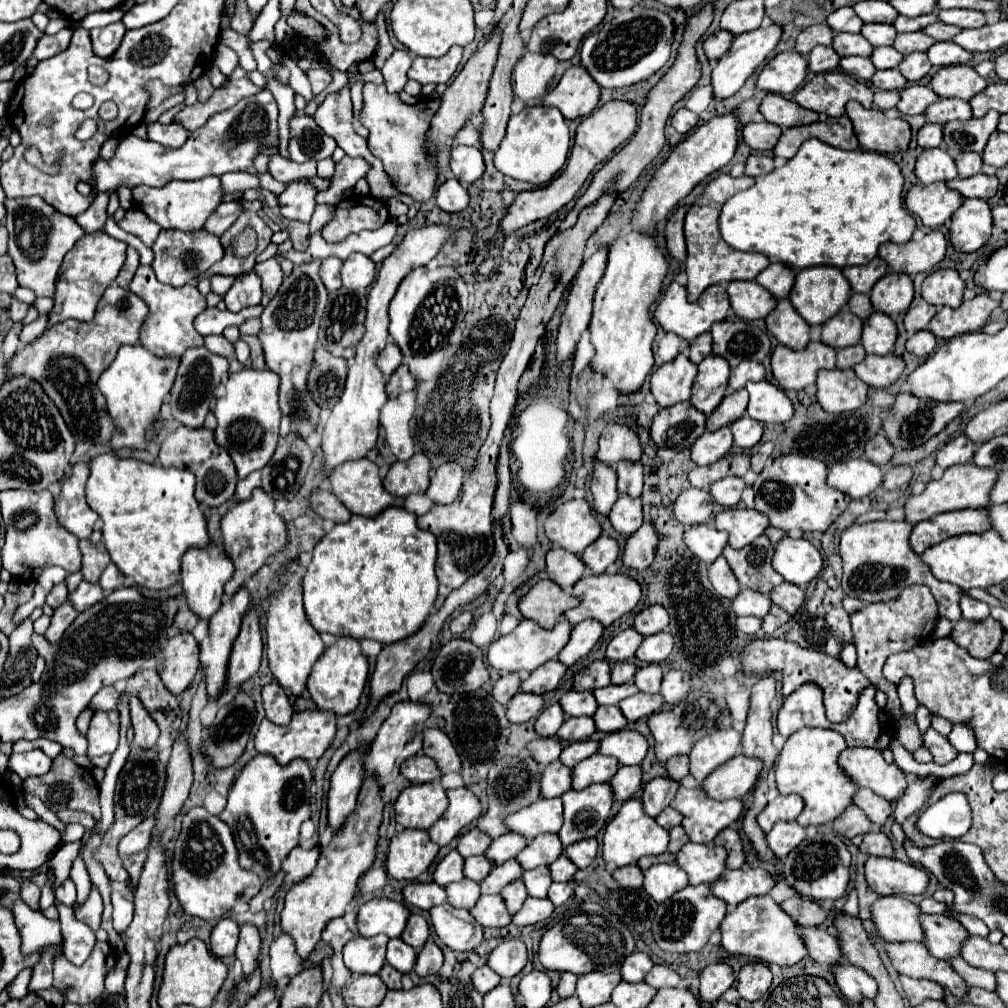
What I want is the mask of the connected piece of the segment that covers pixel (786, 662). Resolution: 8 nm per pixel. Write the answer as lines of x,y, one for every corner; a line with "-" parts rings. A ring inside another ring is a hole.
756,639
756,641
748,643
740,651
740,663
742,663
742,671
746,673
746,677
764,677
764,675
770,675
772,671
778,671
782,675
782,697
784,699
800,685
816,683
823,689
828,719
836,721
836,723
846,721
850,717
850,713
854,711
854,707
858,703
860,691
870,685
870,681
856,667
850,669
836,657
828,657
826,653
804,649
786,639
-
830,693
834,693
834,695
830,697

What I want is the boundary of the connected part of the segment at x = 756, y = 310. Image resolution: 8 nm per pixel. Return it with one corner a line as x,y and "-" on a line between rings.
732,281
728,285
728,295
736,315
746,321
764,319
776,307
776,299
756,281

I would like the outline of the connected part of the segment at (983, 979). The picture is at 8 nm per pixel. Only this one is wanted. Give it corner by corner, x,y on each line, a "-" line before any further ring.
952,957
952,959
948,959
948,963
952,965
952,969
954,969
968,985
982,987
982,989
990,989
990,991
996,989
996,977
994,977
994,973
984,971
984,969
976,969
976,967
968,965
962,957

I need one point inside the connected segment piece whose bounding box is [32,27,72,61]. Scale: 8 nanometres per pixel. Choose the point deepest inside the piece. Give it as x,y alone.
49,45

